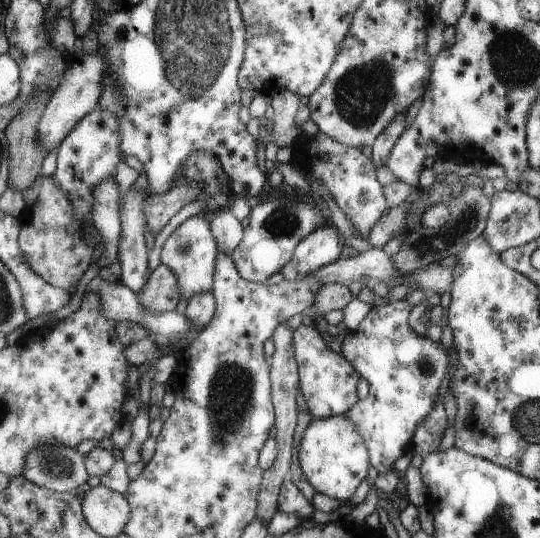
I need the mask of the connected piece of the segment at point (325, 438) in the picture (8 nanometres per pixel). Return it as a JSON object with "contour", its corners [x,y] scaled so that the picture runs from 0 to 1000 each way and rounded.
{"contour":[[[637,771],[578,779],[563,797],[550,835],[559,883],[585,916],[641,935],[659,901],[678,887],[681,844],[678,823],[657,790]]]}

